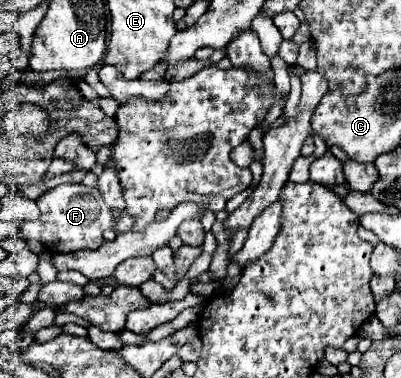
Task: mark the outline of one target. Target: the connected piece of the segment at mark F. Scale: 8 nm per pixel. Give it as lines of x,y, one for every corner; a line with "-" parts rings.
58,185
36,201
40,207
38,221
24,221
20,225
20,237
40,241
52,253
72,253
78,249
98,249
104,243
102,233
112,229
116,233
130,231
134,227
134,217
124,209
122,217
114,217
114,211
106,205
102,193
96,187
78,185

